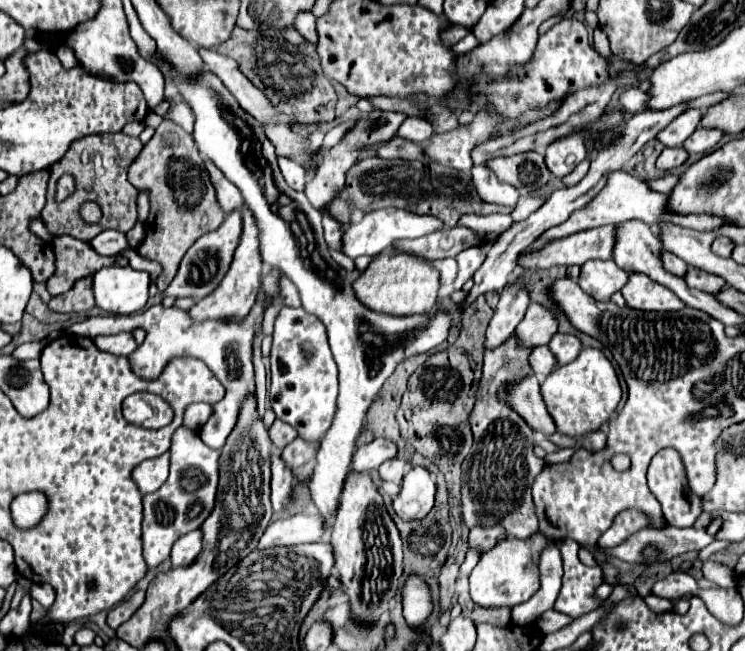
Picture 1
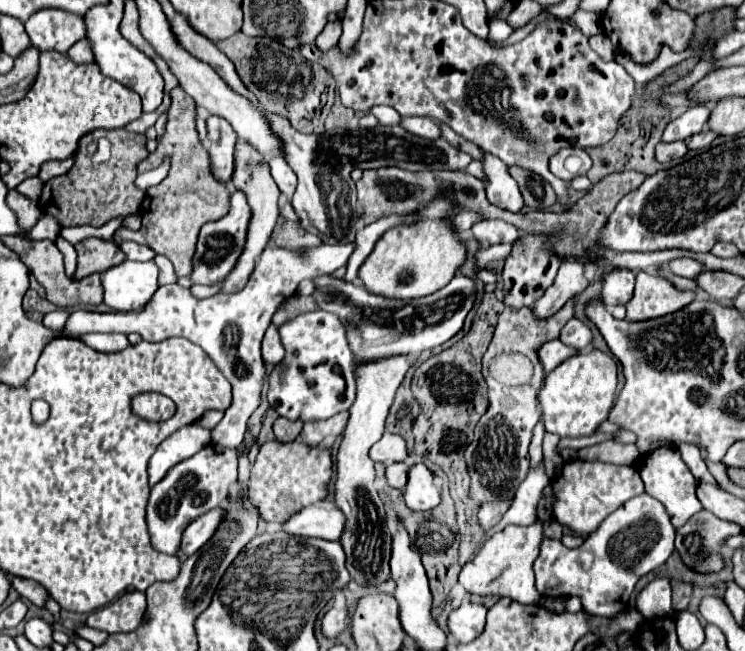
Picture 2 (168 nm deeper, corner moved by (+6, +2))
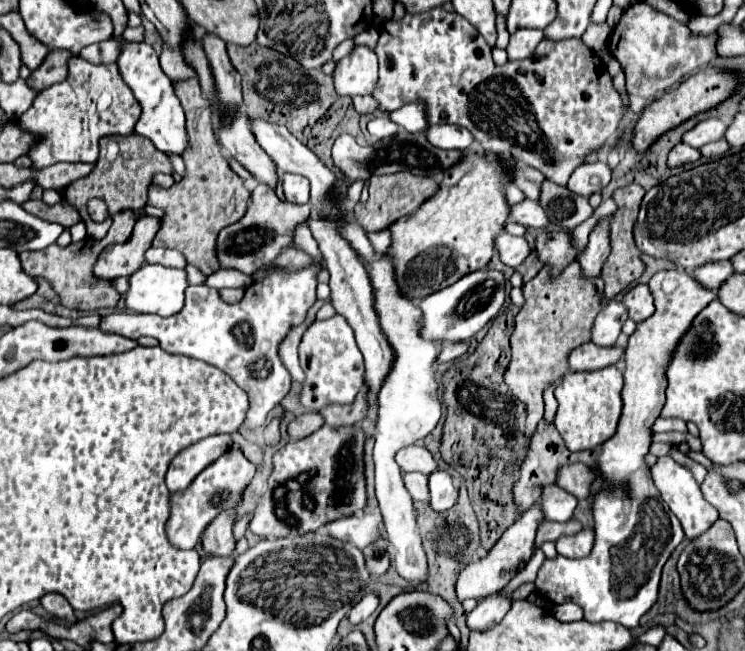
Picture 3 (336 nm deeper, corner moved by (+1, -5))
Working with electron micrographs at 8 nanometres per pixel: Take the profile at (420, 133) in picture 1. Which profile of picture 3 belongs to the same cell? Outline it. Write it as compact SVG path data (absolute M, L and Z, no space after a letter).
M437 124L427 128L427 140L443 150L467 150L473 144L473 134L467 128L459 128L455 124Z

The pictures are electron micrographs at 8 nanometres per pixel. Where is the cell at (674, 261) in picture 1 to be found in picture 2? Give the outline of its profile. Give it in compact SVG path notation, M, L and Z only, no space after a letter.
M672 259L672 261L668 263L668 269L670 269L672 273L682 275L682 277L694 279L694 277L704 269L704 265L698 263L698 261L694 261L694 259Z

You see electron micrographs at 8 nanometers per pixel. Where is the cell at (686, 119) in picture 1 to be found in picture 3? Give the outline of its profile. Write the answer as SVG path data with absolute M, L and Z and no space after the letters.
M709 118L709 120L703 120L699 122L693 130L689 130L685 136L683 136L683 142L685 144L691 144L693 148L701 148L703 144L707 142L715 142L715 140L721 140L725 136L725 130L727 130L727 124L719 118Z

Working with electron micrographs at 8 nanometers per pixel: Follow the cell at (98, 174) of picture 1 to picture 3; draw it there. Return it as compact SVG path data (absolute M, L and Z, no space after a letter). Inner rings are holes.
M129 134L129 136L111 136L111 138L103 138L101 140L101 156L93 168L93 172L81 180L75 180L73 184L69 184L65 188L65 200L71 202L83 216L85 224L87 224L87 236L91 238L103 238L107 234L107 230L111 228L111 222L113 220L105 220L101 224L93 222L89 212L87 212L87 202L91 198L97 198L101 196L107 206L109 206L109 216L113 218L117 212L123 212L123 210L141 210L145 208L147 204L147 190L151 186L151 180L157 172L163 172L163 174L173 174L173 164L171 160L159 152L151 140L139 136L139 134ZM113 142L113 146L117 146L117 156L113 156L109 152L109 144Z

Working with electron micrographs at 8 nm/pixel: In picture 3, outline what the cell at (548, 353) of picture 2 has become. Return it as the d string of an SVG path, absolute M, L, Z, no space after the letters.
M593 342L583 344L583 348L575 348L575 352L571 352L571 370L599 370L599 368L607 368L617 364L625 354L625 346L623 344L615 344L615 346L607 346L601 348Z

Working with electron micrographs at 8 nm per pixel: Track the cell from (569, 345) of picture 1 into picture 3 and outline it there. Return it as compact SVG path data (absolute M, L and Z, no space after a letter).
M611 300L609 306L603 308L595 320L593 342L599 346L615 344L625 320L627 320L627 306L621 300Z

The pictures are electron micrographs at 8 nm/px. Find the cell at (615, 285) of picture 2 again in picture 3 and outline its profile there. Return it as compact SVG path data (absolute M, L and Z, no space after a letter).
M637 284L633 290L629 290L625 294L623 302L629 308L629 318L635 320L635 322L647 320L655 312L653 296L651 296L651 292L649 292L649 288L645 284Z

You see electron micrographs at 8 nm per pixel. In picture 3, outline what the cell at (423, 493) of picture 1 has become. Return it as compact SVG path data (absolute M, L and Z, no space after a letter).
M435 470L431 476L429 476L429 504L433 510L447 510L451 508L457 498L459 498L459 488L455 486L453 478L443 472L443 470Z

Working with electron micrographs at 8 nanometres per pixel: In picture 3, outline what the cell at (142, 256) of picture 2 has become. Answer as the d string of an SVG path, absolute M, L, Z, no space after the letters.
M149 248L145 254L149 264L161 264L161 266L173 266L173 268L185 268L187 260L181 252L171 248Z

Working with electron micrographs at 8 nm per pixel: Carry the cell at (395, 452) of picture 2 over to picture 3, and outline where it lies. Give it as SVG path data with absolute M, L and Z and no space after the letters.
M411 446L411 448L403 448L397 452L395 456L397 464L401 466L403 472L421 472L421 474L431 474L439 468L437 460L433 458L433 454L423 448L423 446Z

